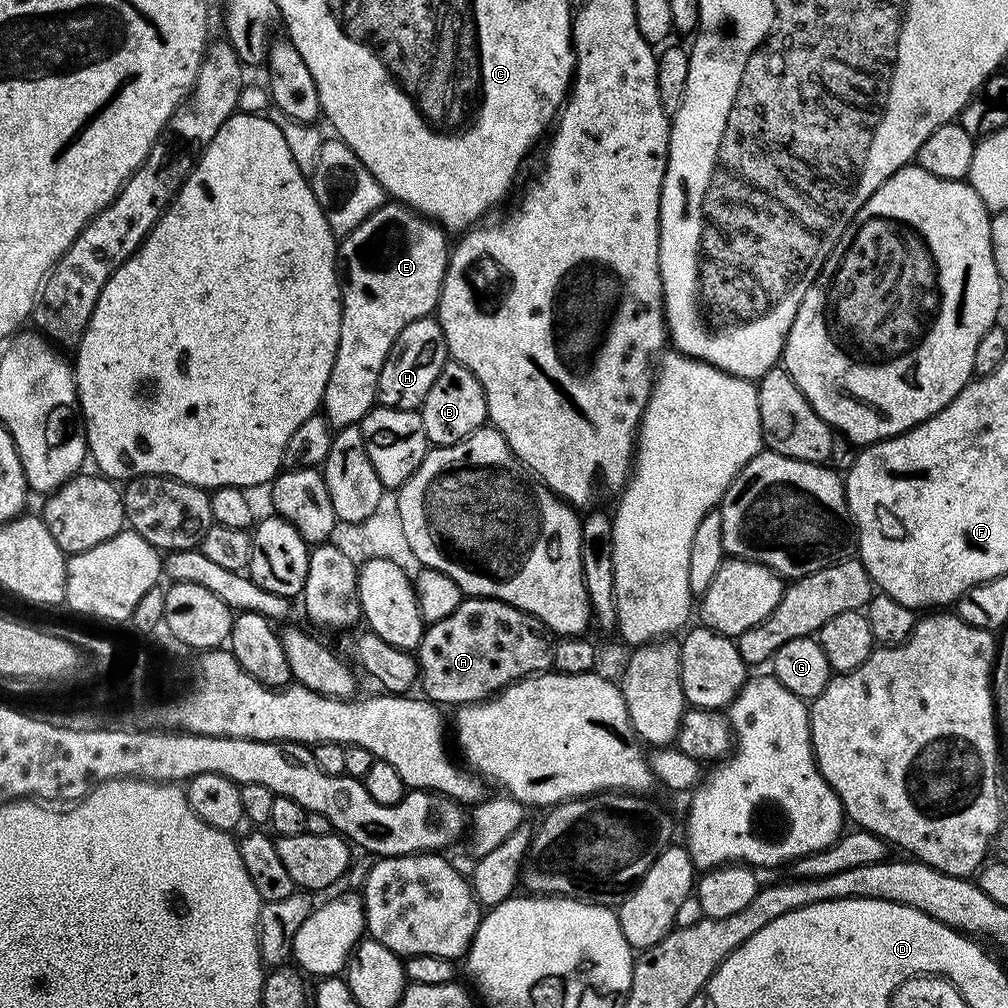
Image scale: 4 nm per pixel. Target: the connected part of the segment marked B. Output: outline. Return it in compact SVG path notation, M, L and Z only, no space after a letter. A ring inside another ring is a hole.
M455 362L442 366L438 378L434 378L434 386L430 386L430 394L426 394L424 403L420 405L418 411L428 443L432 446L457 444L485 427L488 420L486 394L482 390L482 382L478 382L478 378L474 378L474 374L466 370L466 366Z

